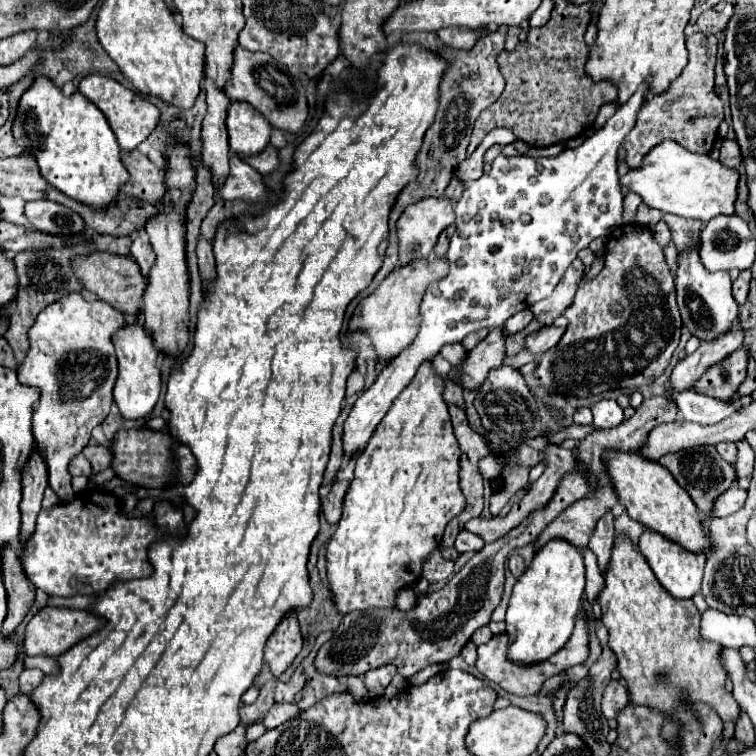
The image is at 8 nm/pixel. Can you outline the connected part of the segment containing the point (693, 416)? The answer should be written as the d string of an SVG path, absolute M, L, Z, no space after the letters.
M696 390L682 392L680 396L676 394L674 398L678 400L678 410L686 420L692 420L692 422L698 422L698 424L704 424L704 426L716 424L722 418L732 416L734 410L740 408L740 404L736 404L736 402L726 404L726 402L714 400L706 394L700 394Z

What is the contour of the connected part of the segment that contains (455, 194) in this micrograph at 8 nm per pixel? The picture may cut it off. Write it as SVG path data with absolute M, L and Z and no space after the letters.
M454 178L450 184L448 184L448 188L446 188L446 192L444 192L444 196L448 198L448 200L452 200L452 202L456 202L460 196L462 196L462 192L464 192L464 186L462 186L462 182L458 180L458 178Z

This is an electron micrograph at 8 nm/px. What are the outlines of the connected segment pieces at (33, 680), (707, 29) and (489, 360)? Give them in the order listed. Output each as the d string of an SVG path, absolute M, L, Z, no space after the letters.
M34 668L34 670L24 670L20 674L20 692L22 694L32 694L44 680L44 672Z
M708 10L708 12L704 12L700 18L698 18L698 30L702 32L702 34L718 34L718 32L724 32L726 30L726 26L728 26L728 20L730 18L726 18L726 16L722 16L722 14L718 14L716 10Z
M492 330L474 350L468 352L466 364L462 368L452 368L448 376L460 382L464 388L476 388L488 376L488 370L500 366L506 358L506 338L504 330Z

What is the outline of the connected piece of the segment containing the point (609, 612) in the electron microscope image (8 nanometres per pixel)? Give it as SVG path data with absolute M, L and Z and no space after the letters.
M616 536L612 558L608 570L604 574L604 588L598 594L598 602L602 606L602 622L610 634L610 648L618 658L618 670L622 680L626 682L630 702L636 706L648 706L664 712L664 726L660 738L672 746L680 742L680 722L674 718L674 710L690 708L698 702L708 704L716 710L724 724L736 722L740 718L740 706L736 706L732 694L726 692L724 684L728 672L720 662L720 644L712 644L700 638L700 612L696 610L692 600L676 600L666 590L660 588L660 582L652 574L646 558L632 546L626 536Z

